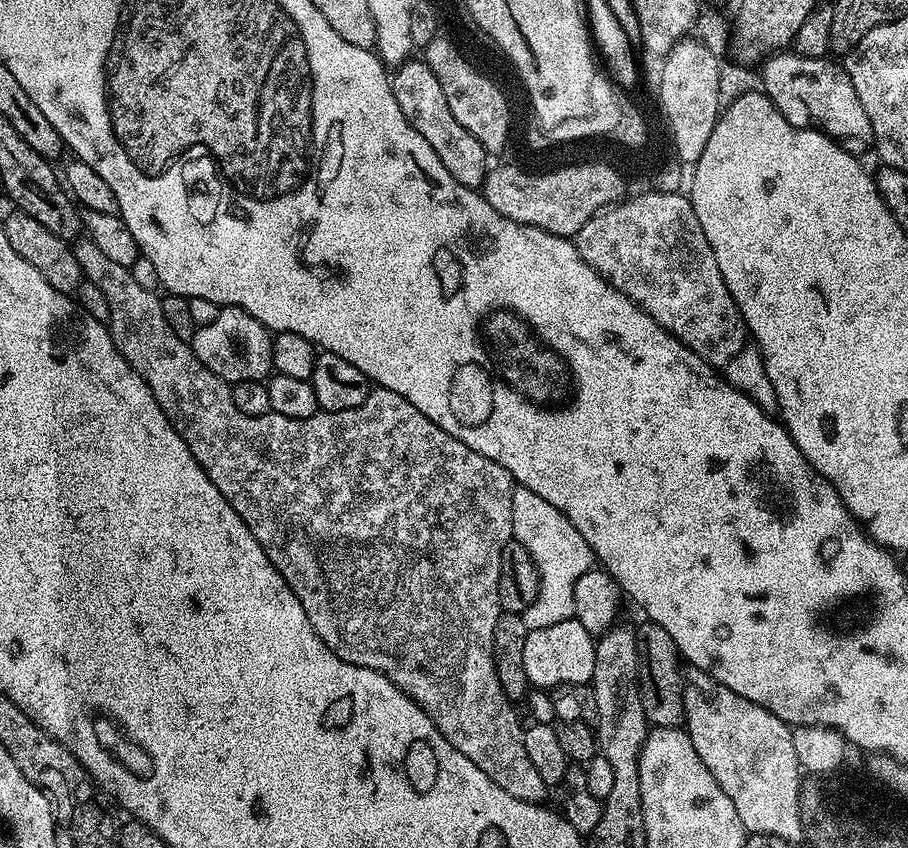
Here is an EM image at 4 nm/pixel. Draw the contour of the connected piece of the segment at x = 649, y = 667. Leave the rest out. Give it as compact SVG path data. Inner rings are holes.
M644 622L636 628L640 659L640 697L642 710L652 728L679 728L684 724L684 674L682 657L674 638L662 626Z

